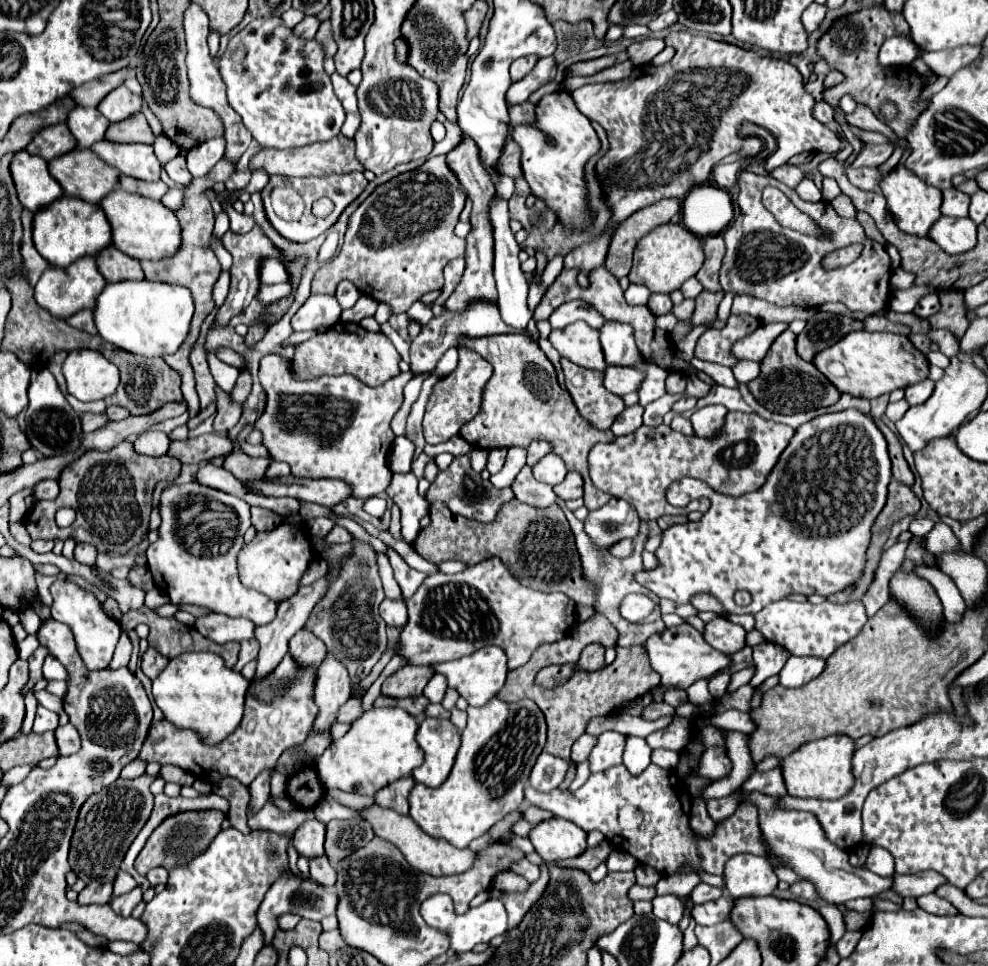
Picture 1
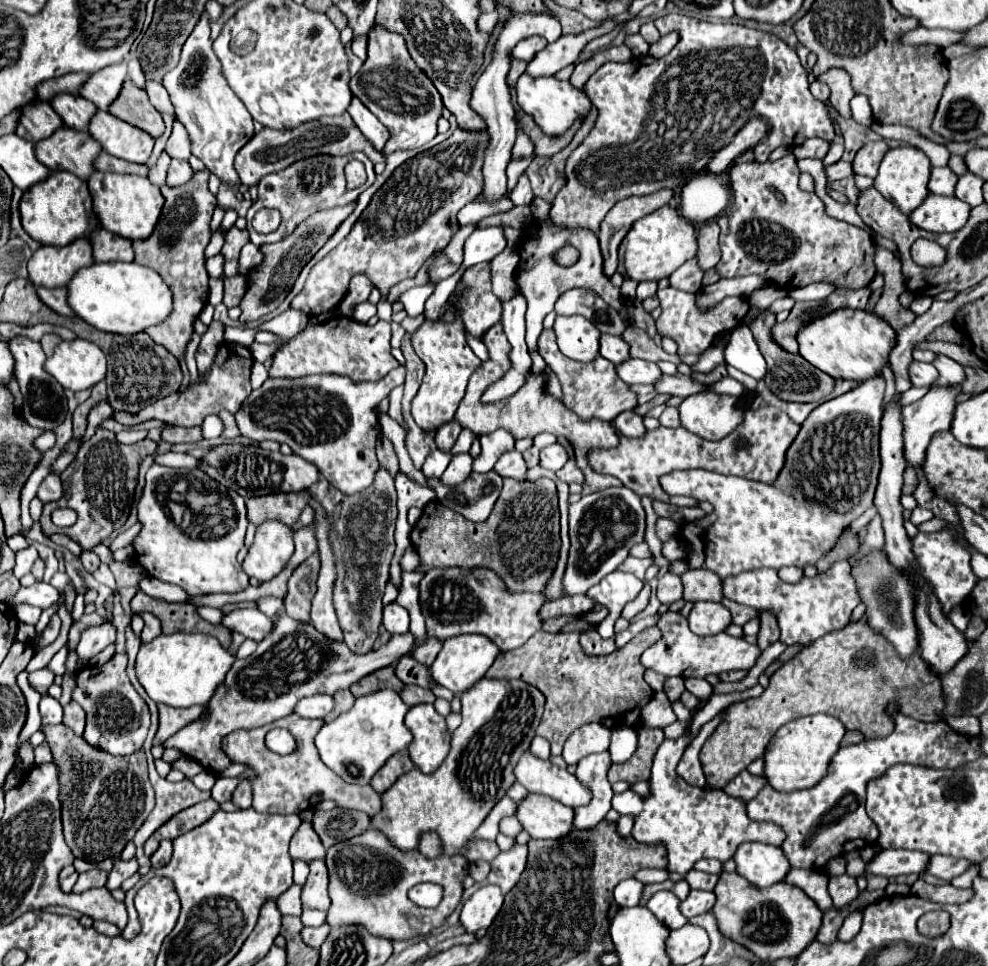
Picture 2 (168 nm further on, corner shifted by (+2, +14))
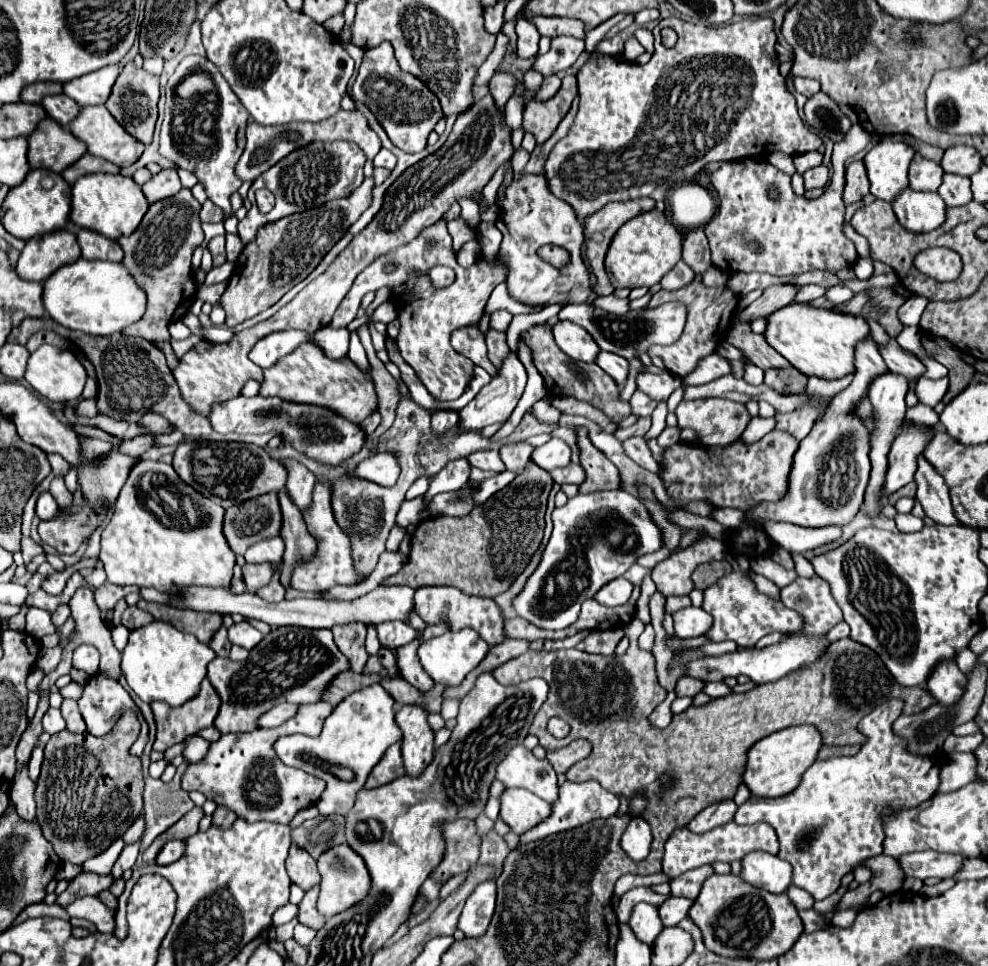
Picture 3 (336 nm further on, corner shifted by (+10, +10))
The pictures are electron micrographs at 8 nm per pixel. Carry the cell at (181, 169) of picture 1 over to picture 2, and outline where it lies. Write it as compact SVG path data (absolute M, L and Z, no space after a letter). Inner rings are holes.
M172 159L170 169L168 169L168 177L166 177L166 185L178 187L178 185L188 183L190 179L192 179L192 167L188 165L188 161Z

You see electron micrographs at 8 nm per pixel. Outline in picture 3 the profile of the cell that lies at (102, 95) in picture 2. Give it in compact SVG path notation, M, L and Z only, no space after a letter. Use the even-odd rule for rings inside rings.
M108 65L94 73L76 77L74 81L64 83L64 95L72 97L80 107L104 105L110 97L118 73L120 69L116 65Z

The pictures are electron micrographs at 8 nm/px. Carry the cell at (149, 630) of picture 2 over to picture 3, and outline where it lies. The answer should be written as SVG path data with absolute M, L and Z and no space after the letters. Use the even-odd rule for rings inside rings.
M134 605L134 607L128 607L128 609L124 611L124 615L122 615L122 625L126 625L130 631L134 631L134 629L140 629L140 627L148 625L152 619L154 619L154 617L150 617L150 613L146 613L146 611L142 611L142 609L138 609L138 607Z

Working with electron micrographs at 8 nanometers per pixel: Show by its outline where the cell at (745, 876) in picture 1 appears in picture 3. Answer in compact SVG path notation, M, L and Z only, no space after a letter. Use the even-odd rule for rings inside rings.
M748 853L742 859L740 877L746 883L770 893L784 893L792 883L792 867L770 853Z

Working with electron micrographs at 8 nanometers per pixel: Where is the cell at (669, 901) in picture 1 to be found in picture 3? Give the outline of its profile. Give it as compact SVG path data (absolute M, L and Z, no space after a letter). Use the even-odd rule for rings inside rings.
M638 903L634 907L634 913L632 913L632 917L630 917L628 923L630 923L634 935L640 941L648 943L648 945L652 945L652 941L664 929L662 919L658 917L658 907L650 905L650 903Z

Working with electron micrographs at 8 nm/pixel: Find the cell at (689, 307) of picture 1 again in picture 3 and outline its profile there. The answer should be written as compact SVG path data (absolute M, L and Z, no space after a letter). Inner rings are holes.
M694 279L690 285L678 289L678 291L658 291L658 293L652 295L650 303L648 303L648 309L654 309L658 305L664 305L666 301L682 301L686 305L686 327L684 327L684 333L682 337L674 343L674 345L652 345L648 349L648 355L658 355L666 369L674 375L680 375L684 377L686 373L690 373L696 363L714 353L716 347L726 339L728 331L730 331L730 321L732 321L732 313L736 309L736 295L728 289L728 287L704 287L700 279Z

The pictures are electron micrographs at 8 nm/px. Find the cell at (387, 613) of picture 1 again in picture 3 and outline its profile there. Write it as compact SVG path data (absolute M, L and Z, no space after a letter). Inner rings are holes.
M404 621L378 623L376 631L378 631L380 645L388 647L388 649L396 649L400 645L406 645L416 637L416 631L412 627L408 627Z

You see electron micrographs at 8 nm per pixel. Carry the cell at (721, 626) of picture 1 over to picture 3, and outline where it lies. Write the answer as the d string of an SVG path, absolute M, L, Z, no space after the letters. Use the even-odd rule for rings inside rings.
M686 607L676 611L674 615L674 629L676 635L680 639L688 639L688 637L700 637L706 635L710 631L712 625L712 617L710 613L706 613L702 607Z

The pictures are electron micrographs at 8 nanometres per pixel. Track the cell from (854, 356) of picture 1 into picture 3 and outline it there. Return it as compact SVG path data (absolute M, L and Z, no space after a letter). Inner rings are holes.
M806 303L786 305L774 311L766 321L766 341L808 377L840 379L850 375L854 371L854 349L858 341L870 337L870 327L862 317L816 309Z

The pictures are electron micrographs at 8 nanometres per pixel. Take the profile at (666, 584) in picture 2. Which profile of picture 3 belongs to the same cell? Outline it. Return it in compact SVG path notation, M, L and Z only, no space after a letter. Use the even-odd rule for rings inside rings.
M710 535L700 537L692 545L688 545L684 551L670 555L668 559L660 561L652 569L652 579L658 587L658 591L664 597L670 595L688 595L694 589L694 583L690 579L692 571L706 561L724 559L726 545Z

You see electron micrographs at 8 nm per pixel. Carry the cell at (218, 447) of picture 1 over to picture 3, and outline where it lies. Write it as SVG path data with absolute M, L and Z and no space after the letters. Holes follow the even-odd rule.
M138 435L138 437L134 437L134 439L122 441L120 451L126 453L126 455L130 455L130 457L140 457L140 455L146 453L150 447L154 447L154 441L156 441L154 435Z

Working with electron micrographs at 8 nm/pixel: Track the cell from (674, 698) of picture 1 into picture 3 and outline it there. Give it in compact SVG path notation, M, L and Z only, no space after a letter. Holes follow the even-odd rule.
M712 681L712 683L706 683L704 685L704 689L702 689L706 695L710 695L712 699L716 699L716 697L722 697L722 695L728 695L732 689L730 687L726 687L722 681Z

